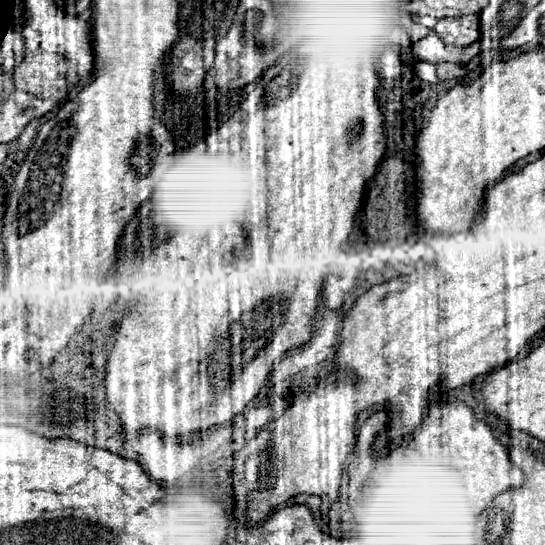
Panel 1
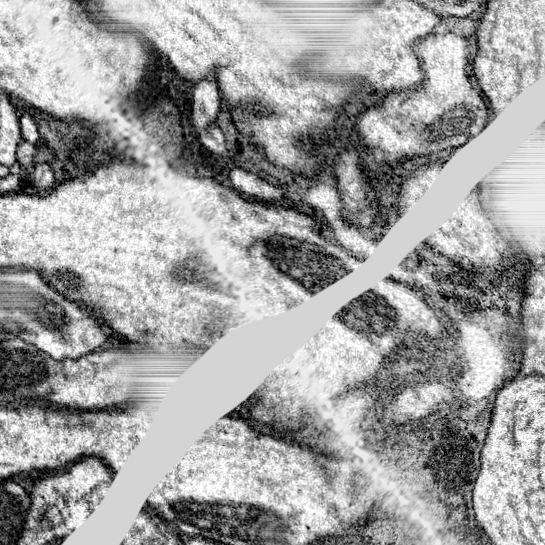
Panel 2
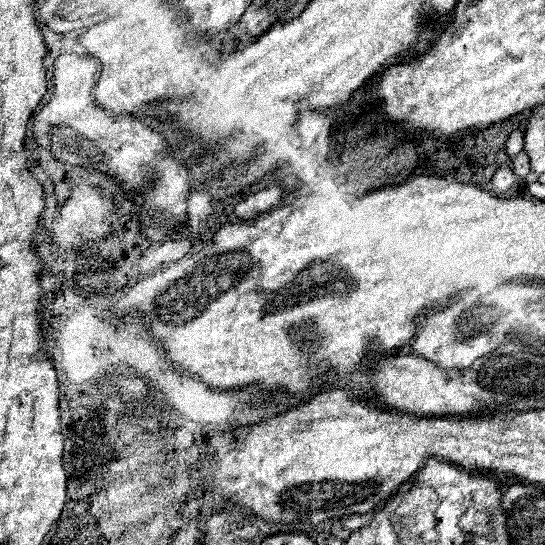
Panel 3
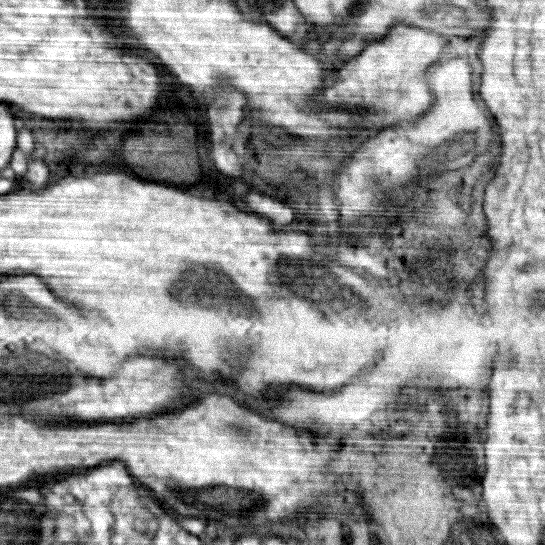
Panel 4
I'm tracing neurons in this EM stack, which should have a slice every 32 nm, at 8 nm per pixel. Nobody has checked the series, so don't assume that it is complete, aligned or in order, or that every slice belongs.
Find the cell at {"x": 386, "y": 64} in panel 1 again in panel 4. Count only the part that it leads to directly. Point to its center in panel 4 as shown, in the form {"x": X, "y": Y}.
{"x": 39, "y": 172}

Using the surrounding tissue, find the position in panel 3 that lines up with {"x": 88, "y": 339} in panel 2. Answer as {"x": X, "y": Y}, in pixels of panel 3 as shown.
{"x": 435, "y": 345}

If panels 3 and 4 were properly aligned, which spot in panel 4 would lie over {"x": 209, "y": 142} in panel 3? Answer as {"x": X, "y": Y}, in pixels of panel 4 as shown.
{"x": 319, "y": 148}

